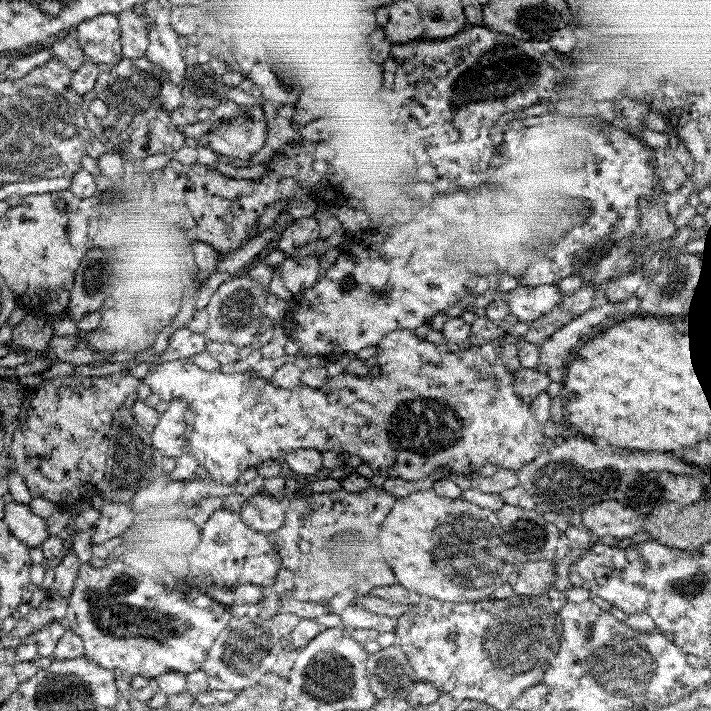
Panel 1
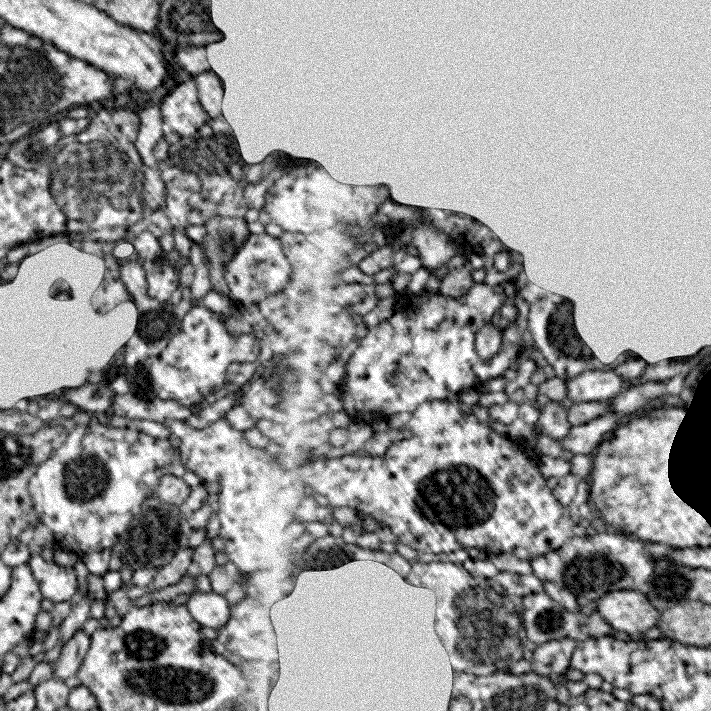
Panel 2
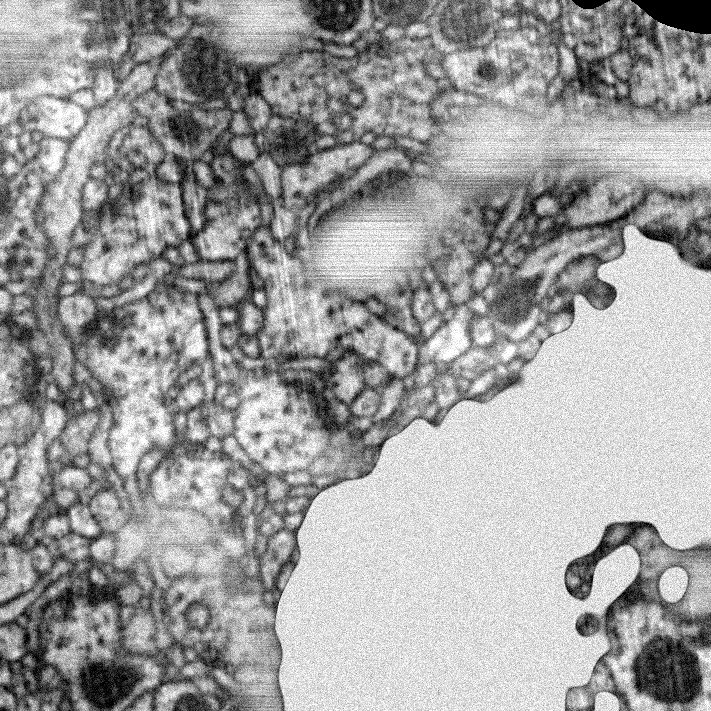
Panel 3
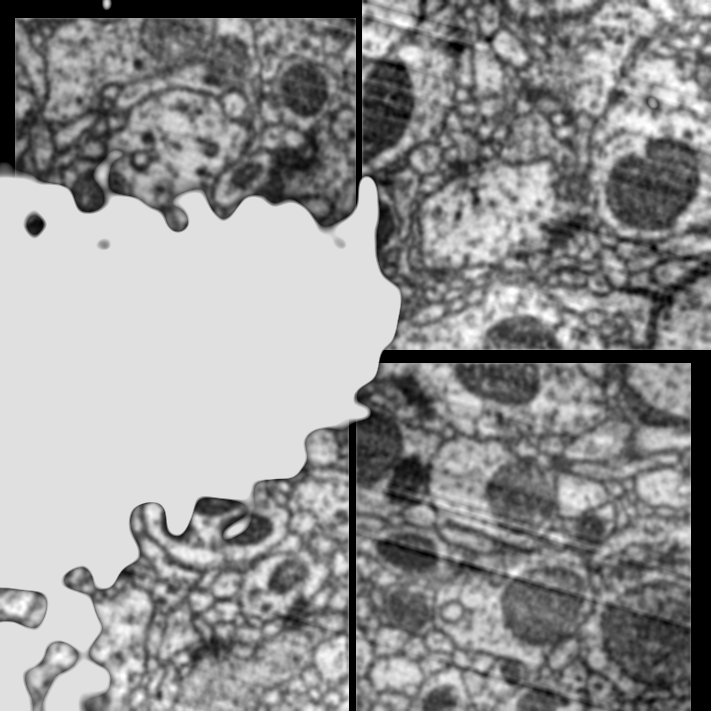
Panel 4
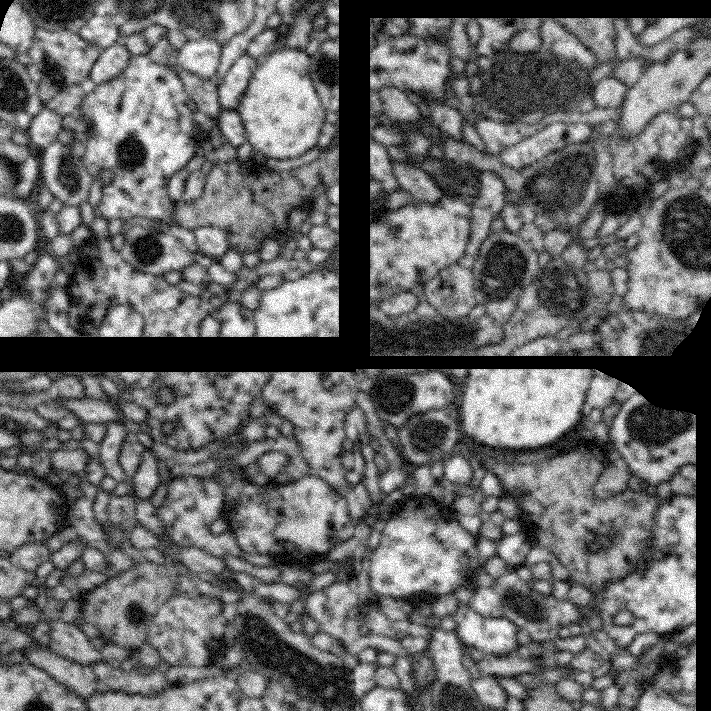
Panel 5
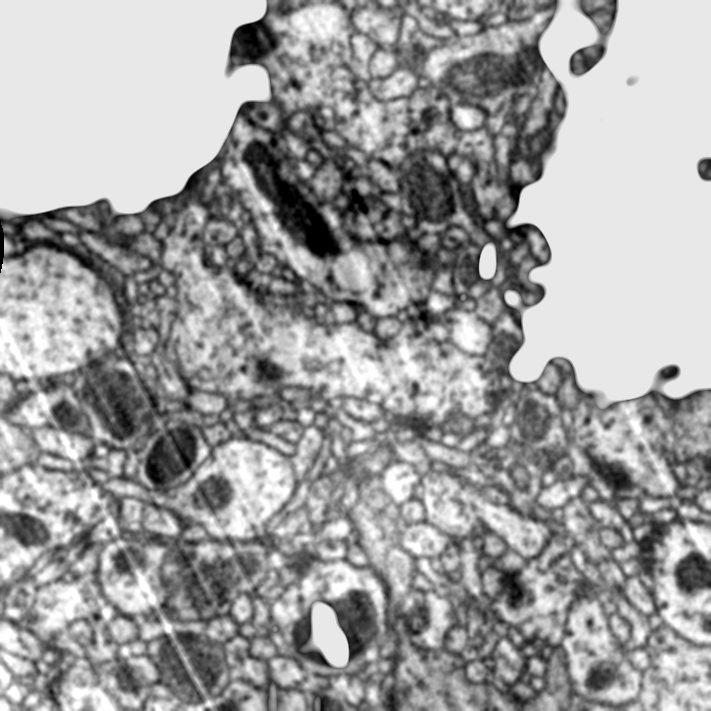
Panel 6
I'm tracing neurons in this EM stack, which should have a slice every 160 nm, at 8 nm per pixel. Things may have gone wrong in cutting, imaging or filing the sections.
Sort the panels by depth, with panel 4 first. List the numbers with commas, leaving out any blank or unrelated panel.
4, 2, 1, 6, 5, 3

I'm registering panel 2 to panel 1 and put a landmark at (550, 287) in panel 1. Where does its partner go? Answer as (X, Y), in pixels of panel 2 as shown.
(593, 371)

